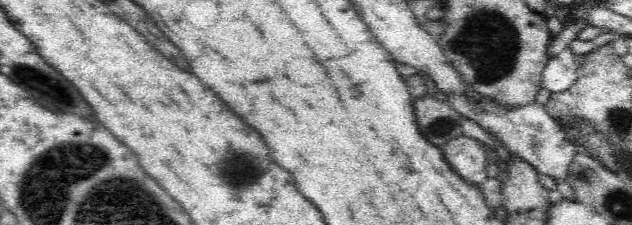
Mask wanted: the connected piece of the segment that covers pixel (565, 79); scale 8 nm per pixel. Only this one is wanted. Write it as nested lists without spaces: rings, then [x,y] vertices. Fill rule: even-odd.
[[[569,45],[556,54],[541,73],[542,87],[554,92],[563,92],[577,80],[577,63]]]

